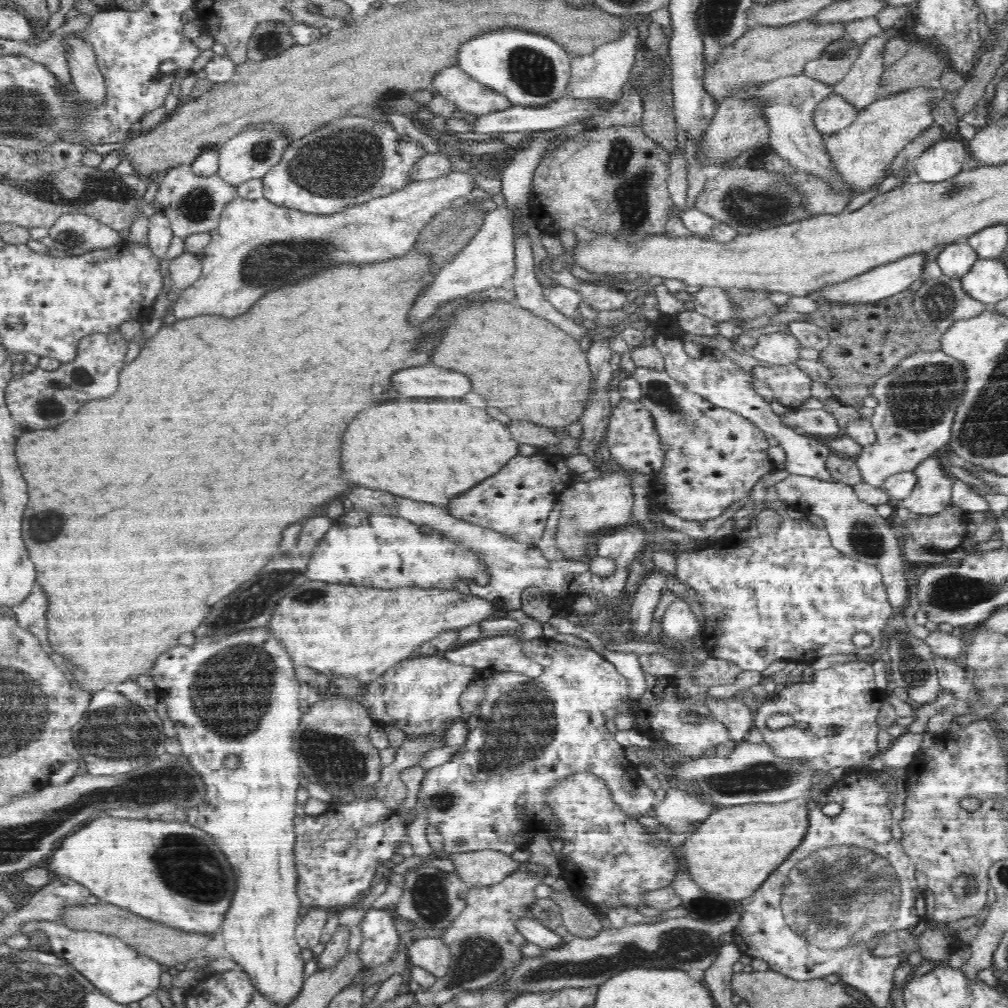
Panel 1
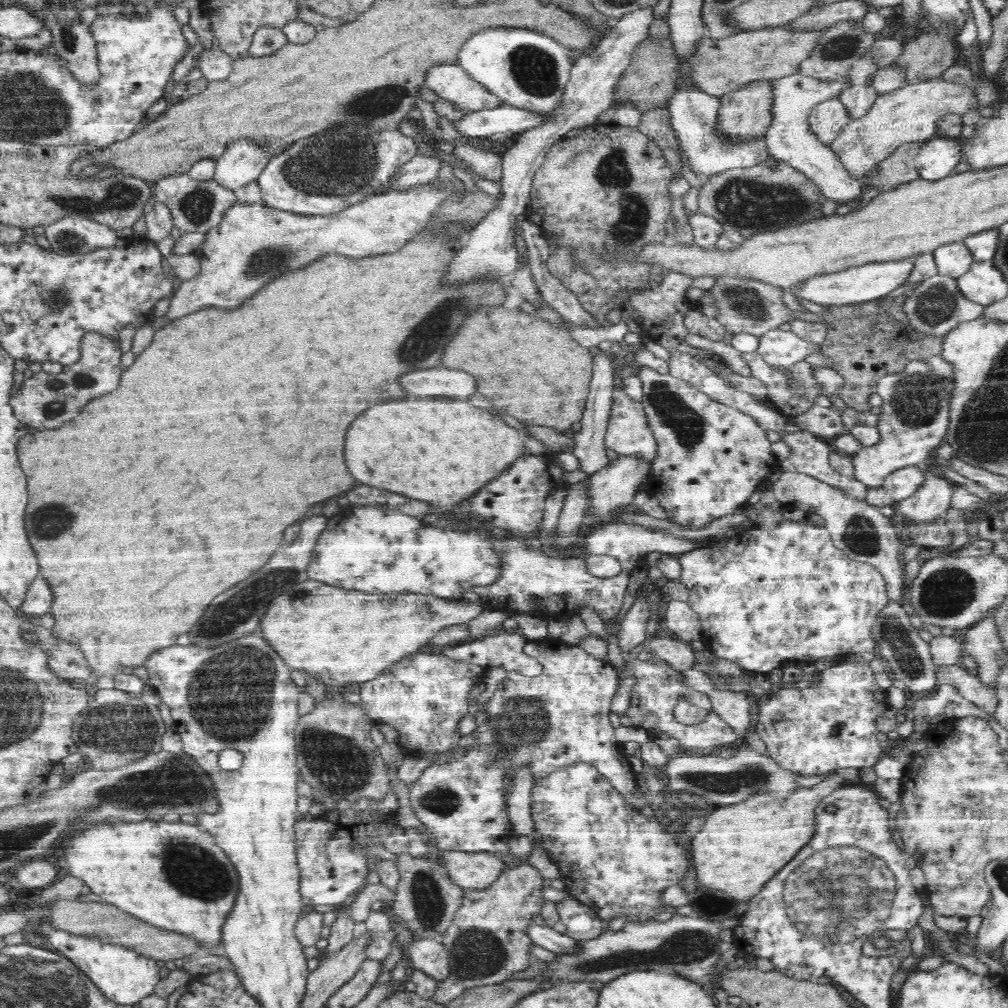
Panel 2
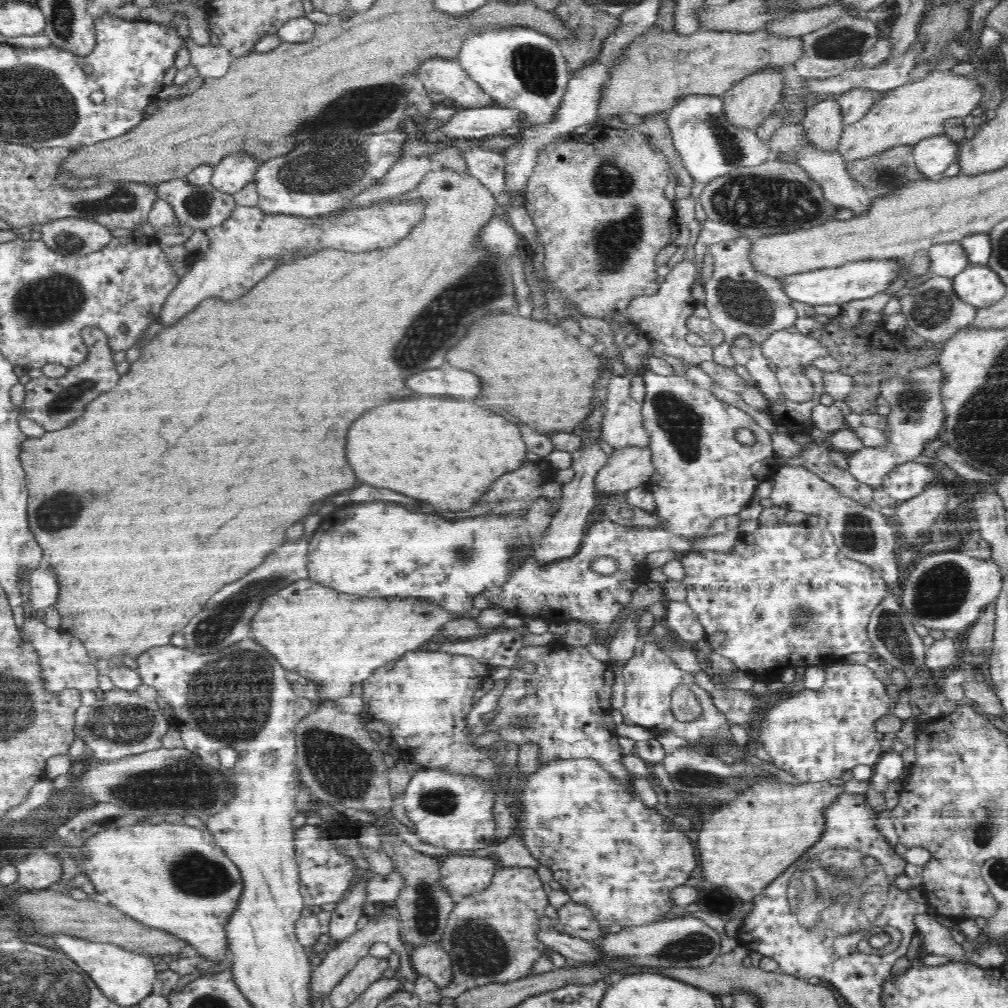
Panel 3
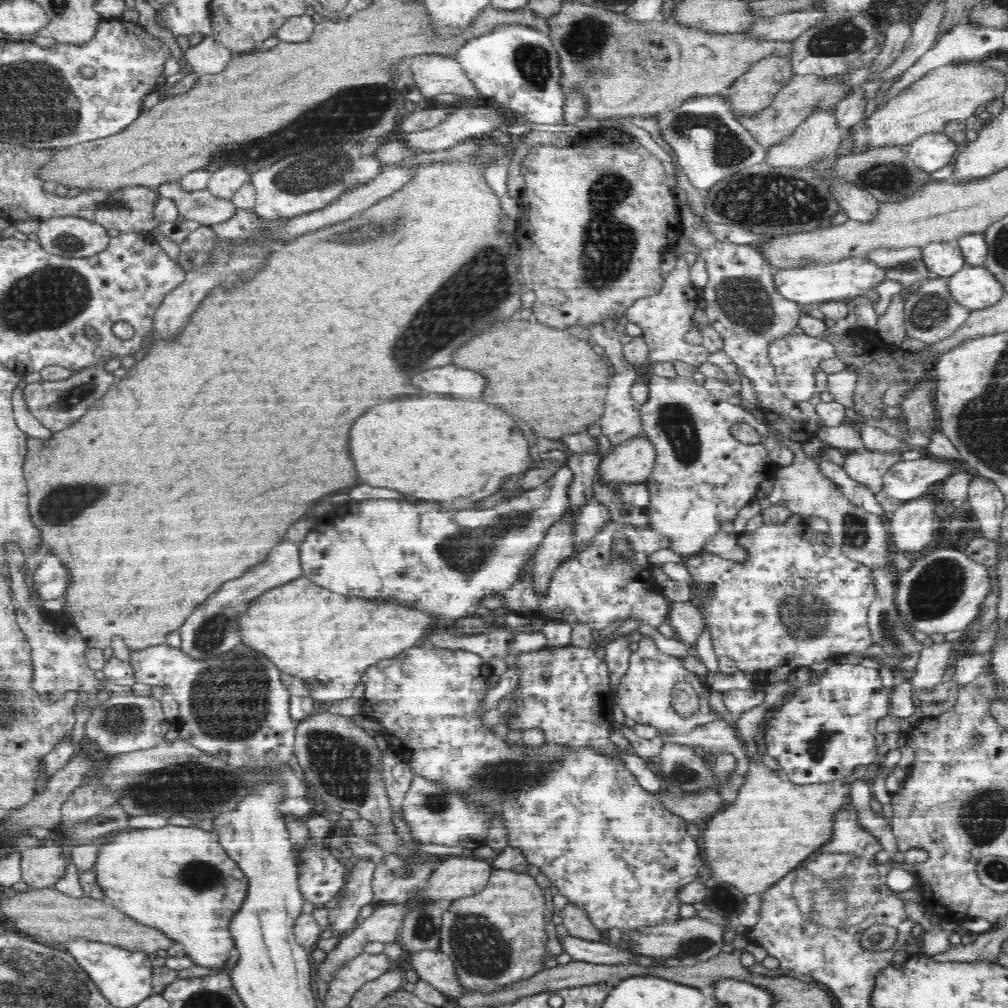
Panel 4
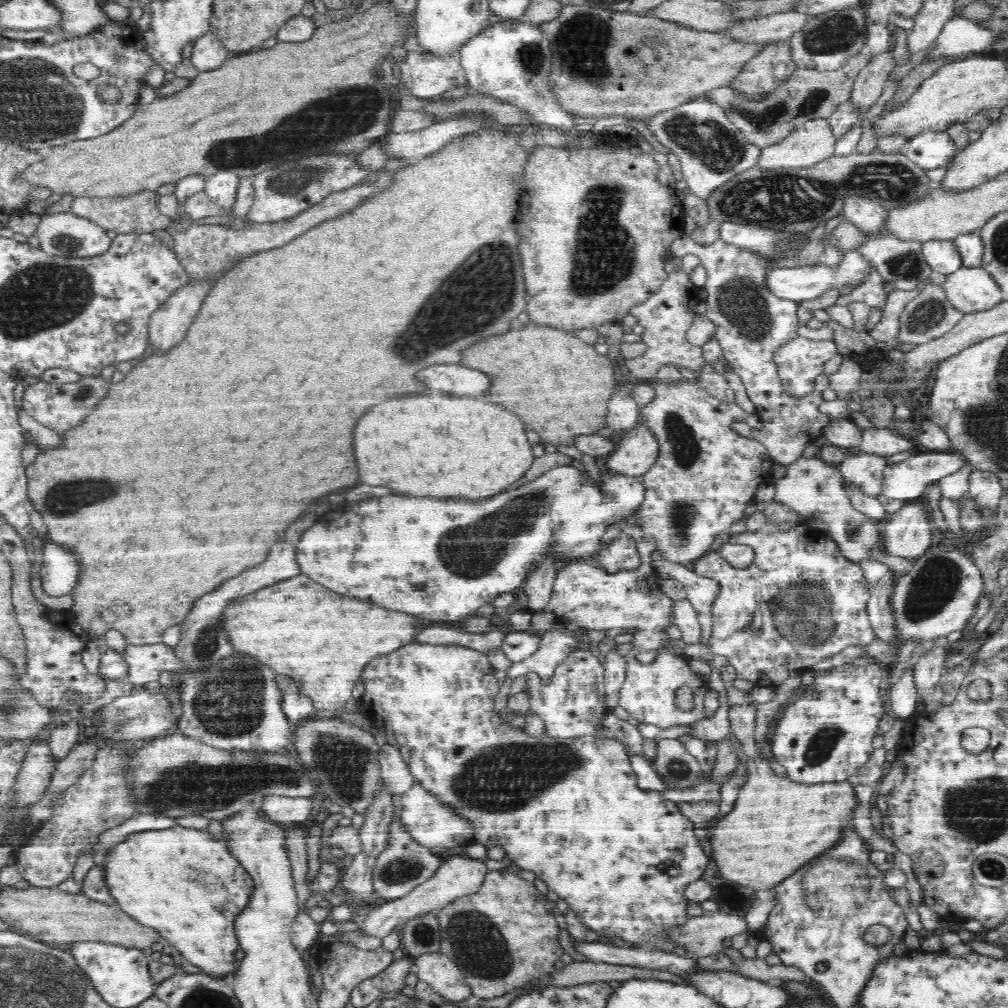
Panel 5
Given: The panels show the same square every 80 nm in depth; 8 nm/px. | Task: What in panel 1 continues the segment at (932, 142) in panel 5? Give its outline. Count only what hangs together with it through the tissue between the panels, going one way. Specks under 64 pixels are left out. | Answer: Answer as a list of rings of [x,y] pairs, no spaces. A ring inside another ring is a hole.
[[[945,138],[927,148],[913,163],[913,169],[917,180],[942,182],[965,169],[968,160],[968,152],[962,142]]]

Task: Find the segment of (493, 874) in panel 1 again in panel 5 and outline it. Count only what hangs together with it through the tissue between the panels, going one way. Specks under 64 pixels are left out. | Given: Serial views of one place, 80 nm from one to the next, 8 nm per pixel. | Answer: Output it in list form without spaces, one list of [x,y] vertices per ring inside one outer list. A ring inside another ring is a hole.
[[[463,854],[450,856],[436,869],[434,876],[431,876],[426,882],[418,884],[406,896],[390,901],[380,901],[379,905],[375,906],[365,916],[365,921],[362,923],[359,932],[366,936],[375,936],[381,939],[386,938],[392,930],[400,929],[407,920],[420,916],[420,913],[438,911],[453,900],[478,892],[488,872],[489,870],[482,860],[471,859]]]

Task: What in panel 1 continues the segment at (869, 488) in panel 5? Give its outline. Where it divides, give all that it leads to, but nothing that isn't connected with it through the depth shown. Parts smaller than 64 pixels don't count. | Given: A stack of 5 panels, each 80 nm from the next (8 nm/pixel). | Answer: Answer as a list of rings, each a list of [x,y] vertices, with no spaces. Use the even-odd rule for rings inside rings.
[[[942,349],[934,352],[917,352],[907,356],[893,372],[882,376],[874,384],[871,395],[878,400],[871,414],[871,425],[875,430],[876,440],[863,447],[862,452],[853,459],[860,469],[862,480],[866,484],[882,487],[889,477],[900,472],[910,472],[917,464],[927,459],[932,453],[947,449],[952,438],[954,416],[964,398],[967,373],[960,360],[949,357]]]

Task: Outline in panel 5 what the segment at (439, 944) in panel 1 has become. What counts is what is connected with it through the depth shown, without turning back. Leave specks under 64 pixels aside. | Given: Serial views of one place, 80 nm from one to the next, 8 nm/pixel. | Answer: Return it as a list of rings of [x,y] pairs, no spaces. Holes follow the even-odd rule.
[[[426,953],[417,956],[413,962],[414,972],[420,981],[429,984],[450,1003],[458,1004],[472,996],[463,972],[442,953]]]

